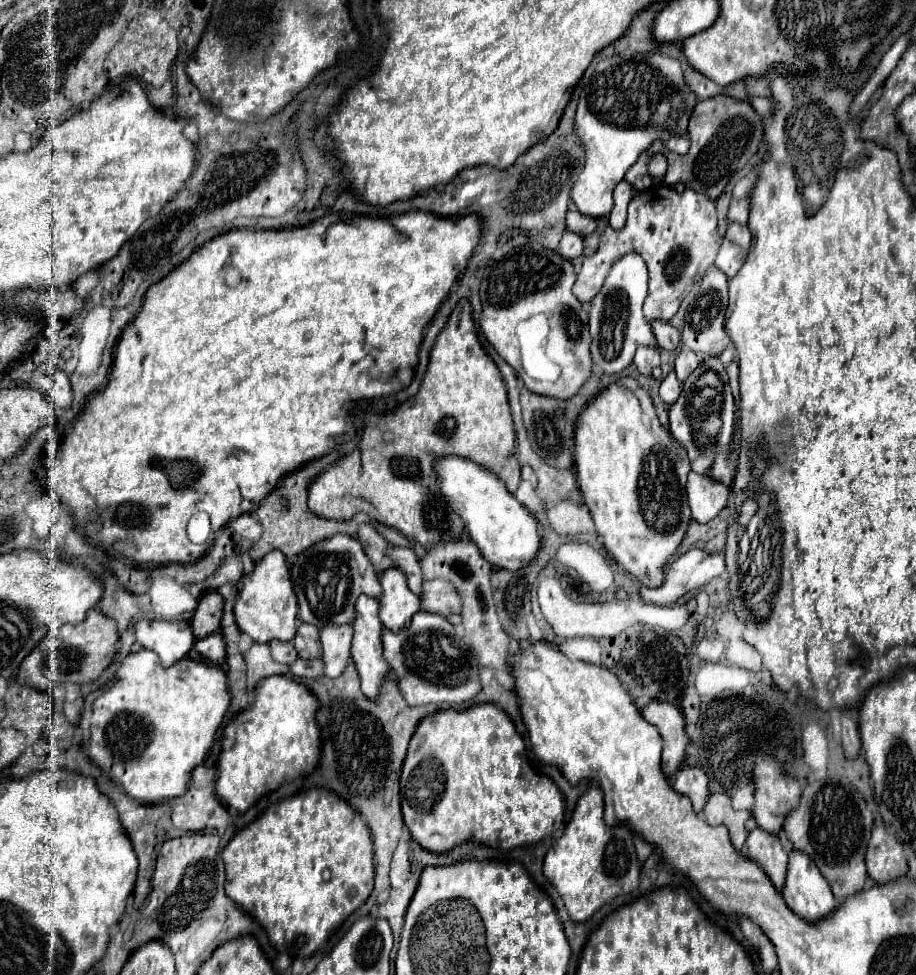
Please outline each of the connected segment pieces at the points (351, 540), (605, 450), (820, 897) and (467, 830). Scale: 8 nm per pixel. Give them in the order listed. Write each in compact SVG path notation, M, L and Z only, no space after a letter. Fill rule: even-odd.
M340 533L340 535L334 535L332 539L320 541L320 543L312 545L308 551L304 551L302 555L298 555L296 561L292 563L292 581L294 581L294 591L296 591L298 603L300 603L300 611L298 611L300 621L312 623L320 629L324 625L332 625L332 623L352 623L352 617L356 615L356 607L354 607L356 597L360 597L362 593L366 593L370 597L380 597L380 593L382 593L378 573L376 573L374 565L368 561L364 547L360 545L360 541L356 541L356 537L352 537L348 533ZM342 565L348 565L352 583L350 583L348 595L340 607L338 599L336 599L336 587L338 587Z
M622 377L610 389L598 393L578 419L576 435L576 475L582 499L590 509L596 531L614 561L646 587L664 583L664 565L676 555L692 521L686 499L686 475L690 471L684 447L676 443L658 421L650 395L634 377Z
M792 851L790 855L782 897L786 905L808 923L816 923L838 909L828 881L816 869L812 859L800 851Z
M482 703L482 705L472 705L470 709L466 711L438 711L434 715L428 715L420 721L412 741L410 741L410 747L408 747L408 755L404 759L404 767L402 767L402 777L400 777L400 793L402 793L402 815L404 815L404 821L406 821L406 827L410 829L410 835L414 841L418 841L424 849L432 851L432 853L446 853L462 843L466 843L468 839L474 839L482 845L488 845L488 847L500 847L500 849L514 849L518 845L532 845L532 843L538 843L540 839L548 837L552 831L556 831L562 821L564 821L564 811L566 811L566 805L564 805L564 797L562 793L558 791L556 783L548 777L548 775L540 775L536 773L534 769L528 767L526 763L526 745L524 745L524 739L522 735L516 731L512 719L496 705L492 703Z

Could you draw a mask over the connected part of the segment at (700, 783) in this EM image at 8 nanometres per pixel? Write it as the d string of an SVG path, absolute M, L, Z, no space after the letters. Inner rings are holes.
M682 767L676 773L674 789L678 793L682 793L682 795L692 799L692 807L694 807L696 813L700 813L704 809L704 801L710 795L710 791L708 791L708 777L698 767Z

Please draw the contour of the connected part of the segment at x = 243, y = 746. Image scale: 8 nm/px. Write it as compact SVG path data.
M286 675L268 677L256 687L254 707L242 711L224 729L222 737L216 795L226 807L244 813L284 781L294 781L316 769L322 751L320 725L316 725L318 707L320 701L316 701L316 695Z

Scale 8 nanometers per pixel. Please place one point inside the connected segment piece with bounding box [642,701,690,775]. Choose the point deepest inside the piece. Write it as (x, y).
(668, 719)

